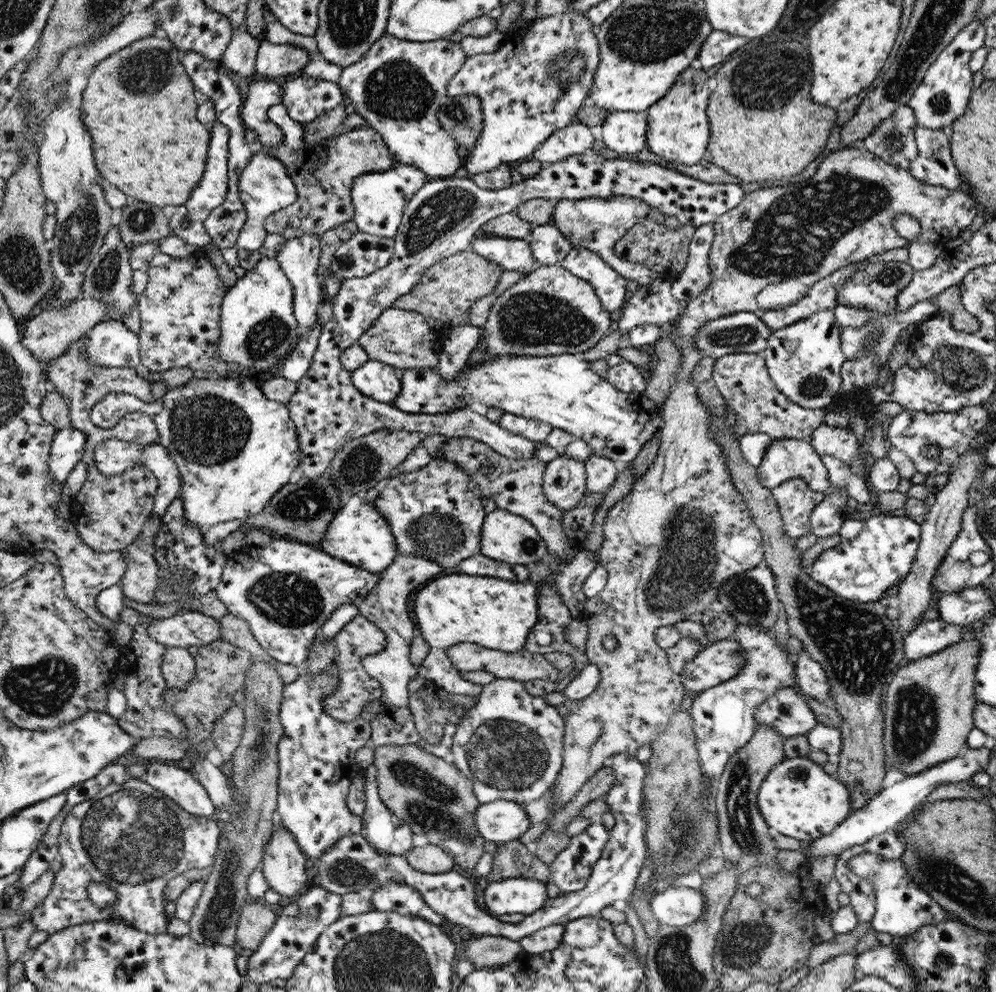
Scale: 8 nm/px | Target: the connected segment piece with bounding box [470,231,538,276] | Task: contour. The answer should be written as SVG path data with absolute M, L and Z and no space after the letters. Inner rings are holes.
M482 231L476 234L475 239L470 245L470 249L480 254L483 258L496 264L500 264L504 271L523 271L526 276L533 272L538 266L537 261L533 258L532 250L528 240L508 239L505 237L488 236Z

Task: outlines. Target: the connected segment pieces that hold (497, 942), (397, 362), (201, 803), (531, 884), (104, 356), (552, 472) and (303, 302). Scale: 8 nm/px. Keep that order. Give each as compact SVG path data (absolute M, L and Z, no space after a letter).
M481 936L465 941L465 958L478 968L494 968L514 960L522 952L521 944L500 936Z
M391 307L382 312L373 327L366 331L357 343L366 350L369 360L390 365L401 373L410 368L436 367L438 354L442 352L442 342L445 340L443 336L437 339L436 333L431 331L424 318L417 317L412 312Z
M164 762L148 763L148 770L141 780L177 801L186 812L218 821L215 817L217 809L211 802L210 796L187 768L169 766Z
M508 878L488 882L484 889L484 904L495 917L502 914L536 912L548 900L546 884L538 879Z
M122 321L98 322L86 340L86 358L94 366L134 368L141 363L140 340Z
M563 451L545 468L542 488L544 496L560 510L570 510L586 492L586 462L574 460Z
M306 234L299 238L288 239L284 248L278 252L275 260L279 262L282 270L286 273L289 280L293 282L295 312L297 321L300 323L300 330L306 333L308 329L313 328L313 323L317 320L317 310L322 306L320 297L320 282L318 275L320 274L320 259L322 252L322 244L318 234Z

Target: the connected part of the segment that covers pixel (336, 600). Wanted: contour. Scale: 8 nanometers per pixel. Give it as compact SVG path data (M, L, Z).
M275 536L266 546L247 546L228 554L222 580L215 592L228 612L248 621L254 638L272 658L300 667L305 663L321 626L328 622L333 612L342 607L342 604L359 605L364 602L378 582L379 572L370 572L344 559L338 559L316 545Z

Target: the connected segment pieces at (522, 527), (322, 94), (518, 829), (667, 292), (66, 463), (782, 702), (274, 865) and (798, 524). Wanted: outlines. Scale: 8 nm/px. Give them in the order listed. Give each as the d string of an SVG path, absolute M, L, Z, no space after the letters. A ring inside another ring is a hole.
M496 508L487 514L484 520L481 531L481 553L488 558L505 563L530 566L541 561L548 552L546 541L527 518Z
M284 79L282 85L285 89L282 104L288 116L299 123L316 120L346 99L338 84L332 81Z
M510 800L481 804L474 812L474 823L482 838L496 843L519 839L530 828L530 819L523 806Z
M658 278L651 284L640 286L637 292L630 294L625 306L619 313L622 316L618 320L617 330L620 330L620 334L627 335L630 329L642 324L652 324L665 328L677 322L682 314L683 305L672 296L671 286L672 282Z
M72 426L58 431L53 439L49 474L62 487L76 463L83 457L85 442L84 433Z
M780 687L778 693L760 703L755 722L773 729L783 739L808 735L819 724L806 700L790 687Z
M284 826L281 830L275 827L268 844L264 846L261 866L269 888L280 896L302 894L308 882L308 866L308 858L293 833Z
M790 478L771 490L776 499L785 533L793 540L812 532L810 516L826 494L810 489L800 478Z

